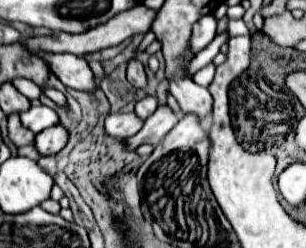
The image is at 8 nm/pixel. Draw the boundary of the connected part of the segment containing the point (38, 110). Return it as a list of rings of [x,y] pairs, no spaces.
[[[37,105],[37,107],[31,107],[29,111],[25,111],[21,115],[21,123],[23,123],[23,127],[31,129],[33,133],[41,133],[43,129],[53,127],[55,123],[59,123],[59,115],[51,107]]]

